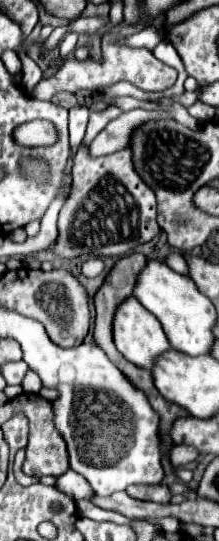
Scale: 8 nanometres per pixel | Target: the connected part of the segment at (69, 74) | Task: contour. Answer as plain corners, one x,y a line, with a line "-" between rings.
105,34
101,40
101,60
93,62
93,60
65,60
61,64
61,68
57,70
55,76
51,78
43,78
35,90
33,96
35,98
51,98
55,92
59,90
67,90
67,92
75,92
77,88
87,88
87,90
101,90
101,86
109,86
109,84
117,84
121,80
129,80
137,87
144,91
159,92
169,88
175,80
177,80
177,70
169,68
167,64
159,62
153,55
152,51
145,48
129,48
125,44
121,44
119,36
113,34

